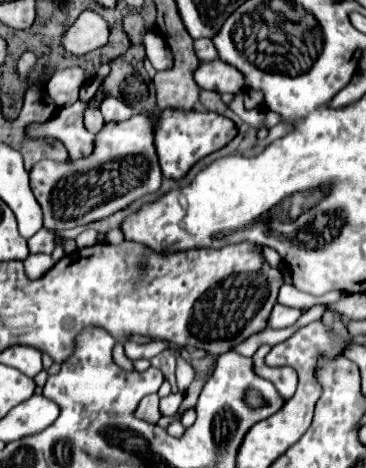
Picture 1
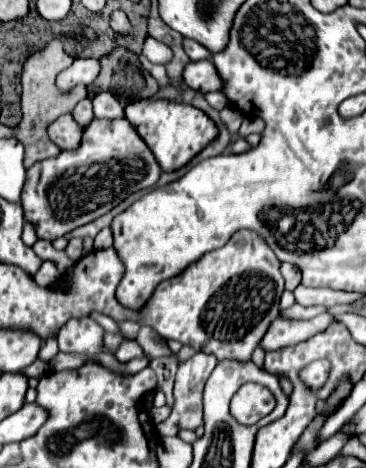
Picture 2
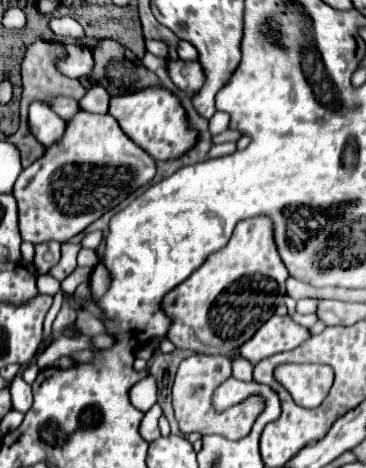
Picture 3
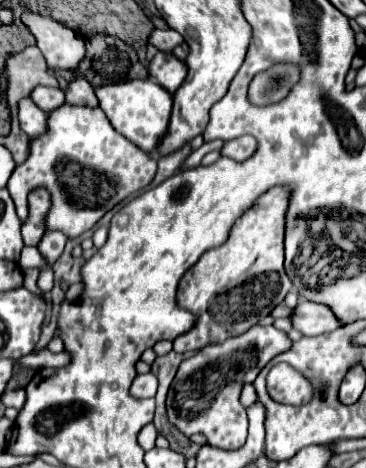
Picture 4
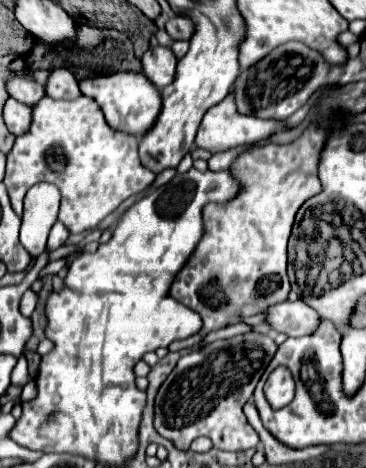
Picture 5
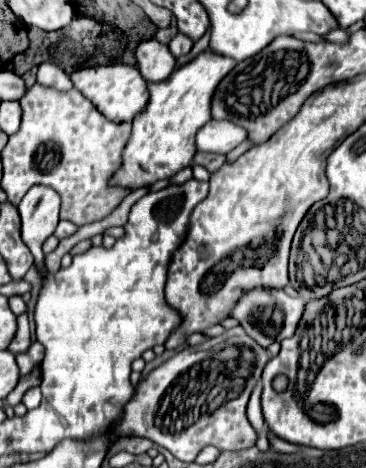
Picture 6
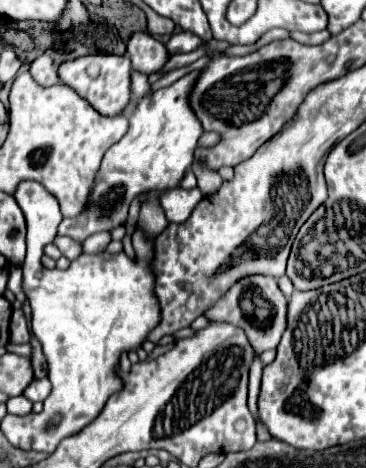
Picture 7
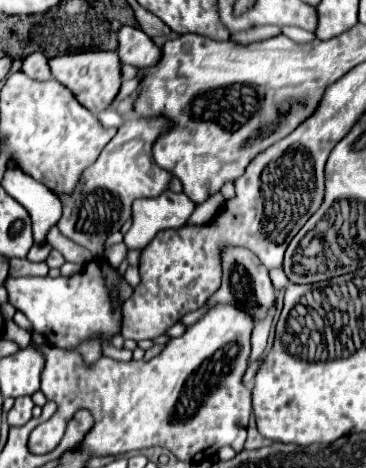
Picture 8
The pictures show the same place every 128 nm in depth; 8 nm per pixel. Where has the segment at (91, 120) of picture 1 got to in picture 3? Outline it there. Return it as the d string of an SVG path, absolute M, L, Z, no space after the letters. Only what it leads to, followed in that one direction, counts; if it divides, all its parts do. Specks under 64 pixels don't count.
M56 98L54 102L52 102L52 110L60 116L60 118L64 118L64 120L70 120L72 116L76 116L78 112L80 112L80 104L76 102L76 100L70 100L70 98Z

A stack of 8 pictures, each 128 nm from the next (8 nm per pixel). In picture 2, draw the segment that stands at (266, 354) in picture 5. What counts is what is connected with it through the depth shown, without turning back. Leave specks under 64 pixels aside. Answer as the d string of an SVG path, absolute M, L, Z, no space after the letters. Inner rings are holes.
M320 314L312 320L286 320L286 318L278 316L270 324L268 332L264 334L262 348L274 350L274 348L298 344L300 340L306 340L308 336L314 336L316 332L320 332L324 328L328 328L326 326L326 314ZM196 352L192 358L180 362L174 384L174 408L172 414L156 424L160 436L176 436L178 430L194 430L202 426L202 390L204 382L216 366L216 356ZM244 384L232 398L230 412L242 424L254 424L264 418L275 407L276 400L272 392L260 384Z

